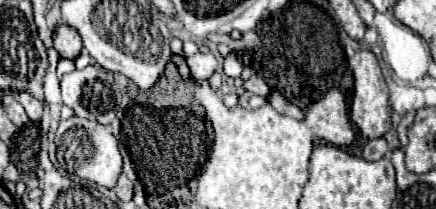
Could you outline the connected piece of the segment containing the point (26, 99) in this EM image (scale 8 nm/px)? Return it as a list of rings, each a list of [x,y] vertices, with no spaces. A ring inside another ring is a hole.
[[[24,90],[24,92],[18,94],[18,102],[24,106],[24,110],[26,110],[26,114],[30,116],[32,122],[38,122],[42,118],[42,112],[44,112],[44,102],[42,100],[34,98],[30,92]]]

